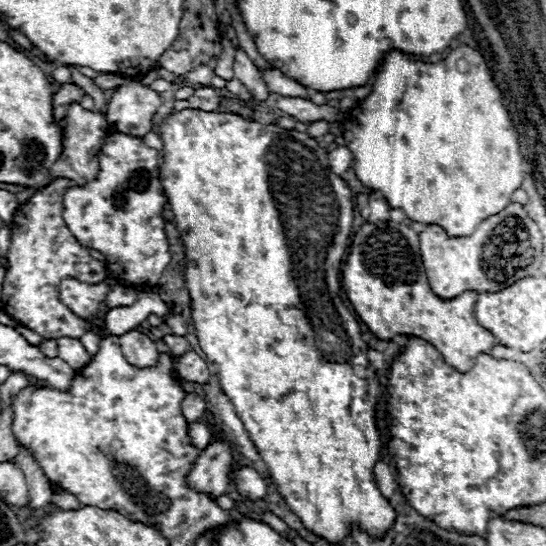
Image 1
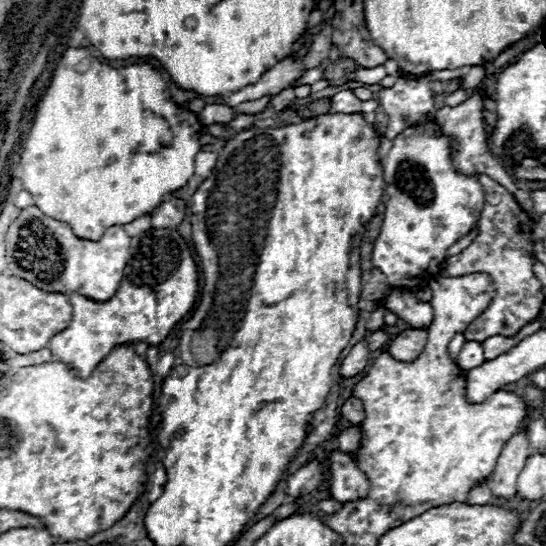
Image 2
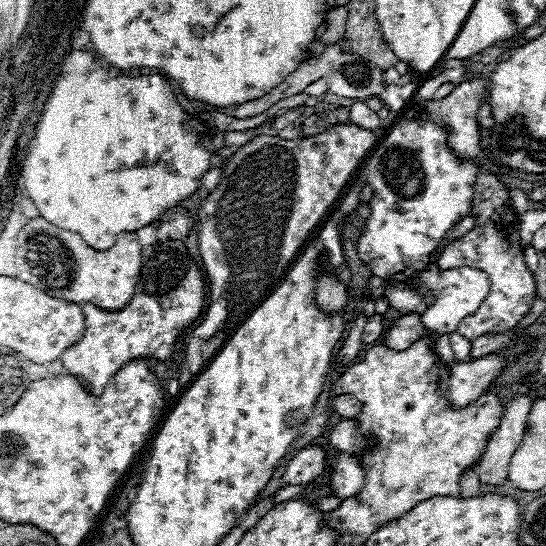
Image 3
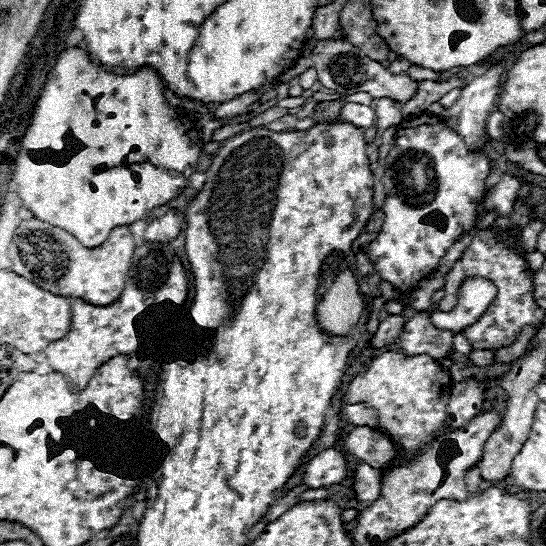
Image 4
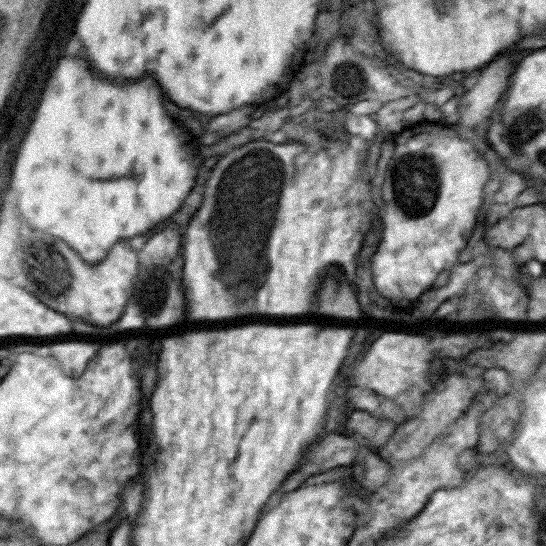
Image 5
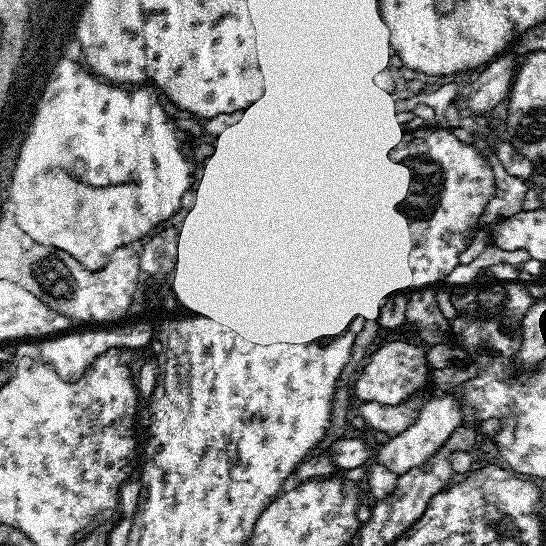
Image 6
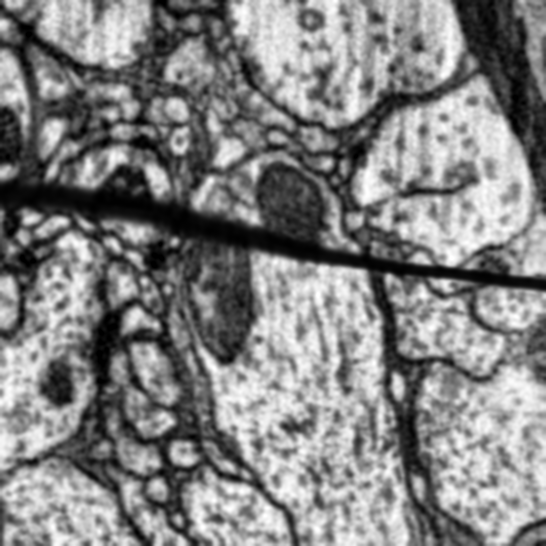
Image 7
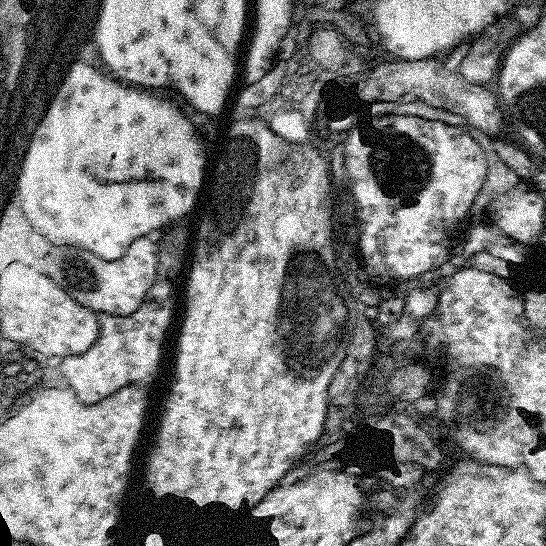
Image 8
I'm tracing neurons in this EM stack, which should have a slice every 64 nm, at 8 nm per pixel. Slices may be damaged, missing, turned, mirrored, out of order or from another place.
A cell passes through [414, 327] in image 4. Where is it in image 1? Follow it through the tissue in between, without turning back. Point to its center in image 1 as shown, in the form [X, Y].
[138, 350]

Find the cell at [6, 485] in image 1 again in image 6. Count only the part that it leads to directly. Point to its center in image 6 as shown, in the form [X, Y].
[537, 412]

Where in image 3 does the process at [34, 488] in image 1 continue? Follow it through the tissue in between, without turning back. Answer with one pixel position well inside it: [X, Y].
[493, 470]

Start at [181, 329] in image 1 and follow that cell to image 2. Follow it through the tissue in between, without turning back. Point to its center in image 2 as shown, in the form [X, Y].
[375, 322]

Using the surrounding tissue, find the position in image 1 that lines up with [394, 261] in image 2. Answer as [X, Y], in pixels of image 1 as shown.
[151, 261]

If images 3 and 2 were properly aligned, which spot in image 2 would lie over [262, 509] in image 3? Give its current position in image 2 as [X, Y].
[273, 516]

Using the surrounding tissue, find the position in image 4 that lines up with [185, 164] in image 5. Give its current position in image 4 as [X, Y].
[185, 153]

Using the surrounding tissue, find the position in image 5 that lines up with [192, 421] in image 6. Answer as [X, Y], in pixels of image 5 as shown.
[193, 423]

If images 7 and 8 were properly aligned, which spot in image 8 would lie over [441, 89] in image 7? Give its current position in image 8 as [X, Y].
[120, 77]

